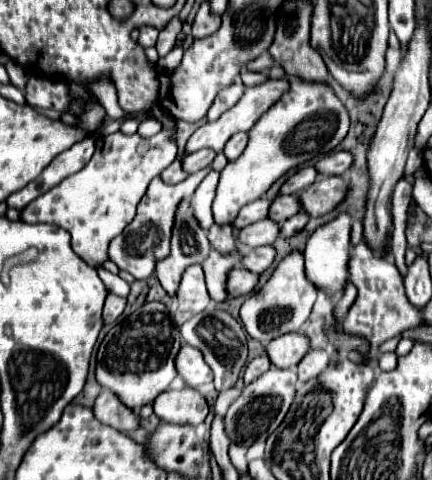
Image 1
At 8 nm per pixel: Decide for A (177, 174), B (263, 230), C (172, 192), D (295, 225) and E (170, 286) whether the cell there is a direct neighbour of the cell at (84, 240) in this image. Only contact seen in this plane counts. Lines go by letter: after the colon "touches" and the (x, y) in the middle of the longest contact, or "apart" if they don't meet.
A: touches (166, 166)
B: apart
C: touches (133, 219)
D: apart
E: apart

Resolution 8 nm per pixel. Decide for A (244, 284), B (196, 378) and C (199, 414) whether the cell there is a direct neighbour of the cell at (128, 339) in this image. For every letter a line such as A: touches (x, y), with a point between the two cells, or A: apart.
A: apart
B: touches (175, 357)
C: touches (159, 393)

